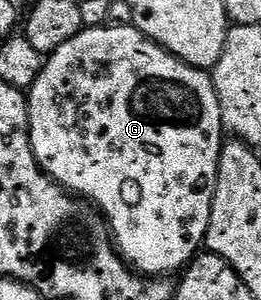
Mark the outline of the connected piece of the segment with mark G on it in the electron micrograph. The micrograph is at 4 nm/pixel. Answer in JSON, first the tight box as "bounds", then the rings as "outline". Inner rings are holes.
{"bounds":[26,25,225,277],"outline":[[[134,25],[111,26],[84,27],[77,33],[77,37],[69,37],[69,41],[65,41],[65,45],[61,45],[61,49],[46,56],[37,81],[33,81],[31,90],[26,92],[31,148],[37,165],[50,177],[52,183],[57,183],[63,190],[90,201],[102,212],[111,233],[113,246],[131,270],[138,271],[141,275],[167,277],[172,274],[170,271],[182,272],[204,246],[207,238],[211,202],[215,196],[217,173],[219,172],[219,154],[225,142],[221,109],[217,101],[215,84],[208,72],[183,63],[176,55],[169,54],[164,47],[141,34]]]}

